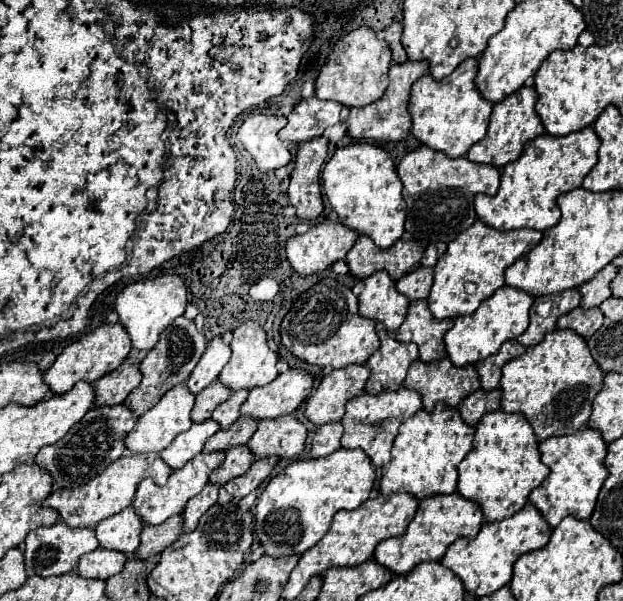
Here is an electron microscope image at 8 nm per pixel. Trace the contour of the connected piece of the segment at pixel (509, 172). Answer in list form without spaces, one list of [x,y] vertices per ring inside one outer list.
[[[591,126],[565,136],[537,136],[525,144],[519,160],[501,168],[501,186],[495,196],[475,196],[477,216],[497,230],[533,228],[543,232],[555,226],[561,218],[561,210],[557,206],[559,194],[581,186],[587,172],[597,164],[599,146],[601,140]]]

